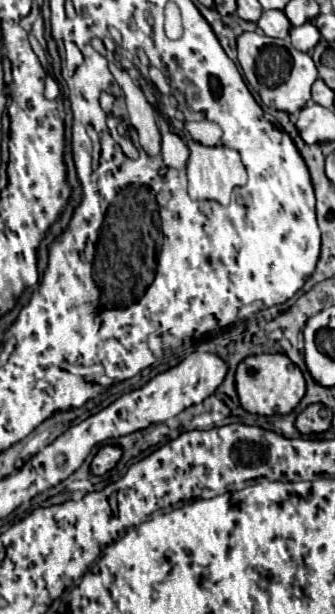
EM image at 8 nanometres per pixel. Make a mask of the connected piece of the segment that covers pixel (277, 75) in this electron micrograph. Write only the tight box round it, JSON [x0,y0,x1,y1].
[238,32,318,114]

